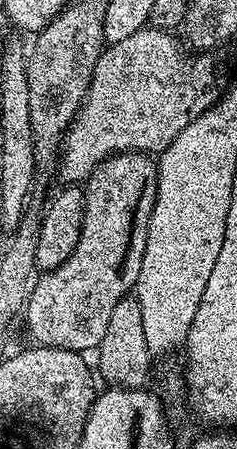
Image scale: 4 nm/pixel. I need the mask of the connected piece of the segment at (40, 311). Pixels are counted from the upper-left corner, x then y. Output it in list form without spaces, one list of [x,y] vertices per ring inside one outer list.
[[[138,151],[115,153],[113,156],[105,158],[91,172],[91,176],[87,178],[83,189],[83,194],[85,195],[85,223],[81,227],[81,239],[77,243],[77,251],[73,251],[73,255],[69,255],[69,259],[65,259],[65,263],[61,267],[44,272],[40,276],[26,305],[27,329],[31,332],[31,337],[35,340],[32,342],[36,346],[47,345],[50,349],[68,349],[74,353],[82,354],[86,354],[88,352],[87,349],[91,349],[91,351],[98,350],[101,339],[105,339],[105,327],[109,327],[109,315],[113,312],[113,307],[117,307],[117,303],[121,303],[121,299],[134,290],[137,279],[141,275],[141,259],[145,259],[145,239],[149,231],[149,219],[157,199],[158,174],[159,170],[156,162],[148,154]]]

